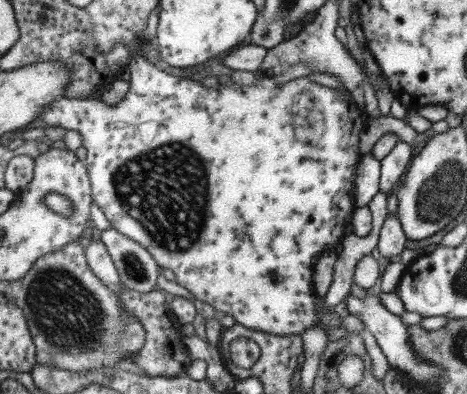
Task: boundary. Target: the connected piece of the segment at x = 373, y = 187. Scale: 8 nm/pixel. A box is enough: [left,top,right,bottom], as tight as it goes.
[356,152,381,207]

